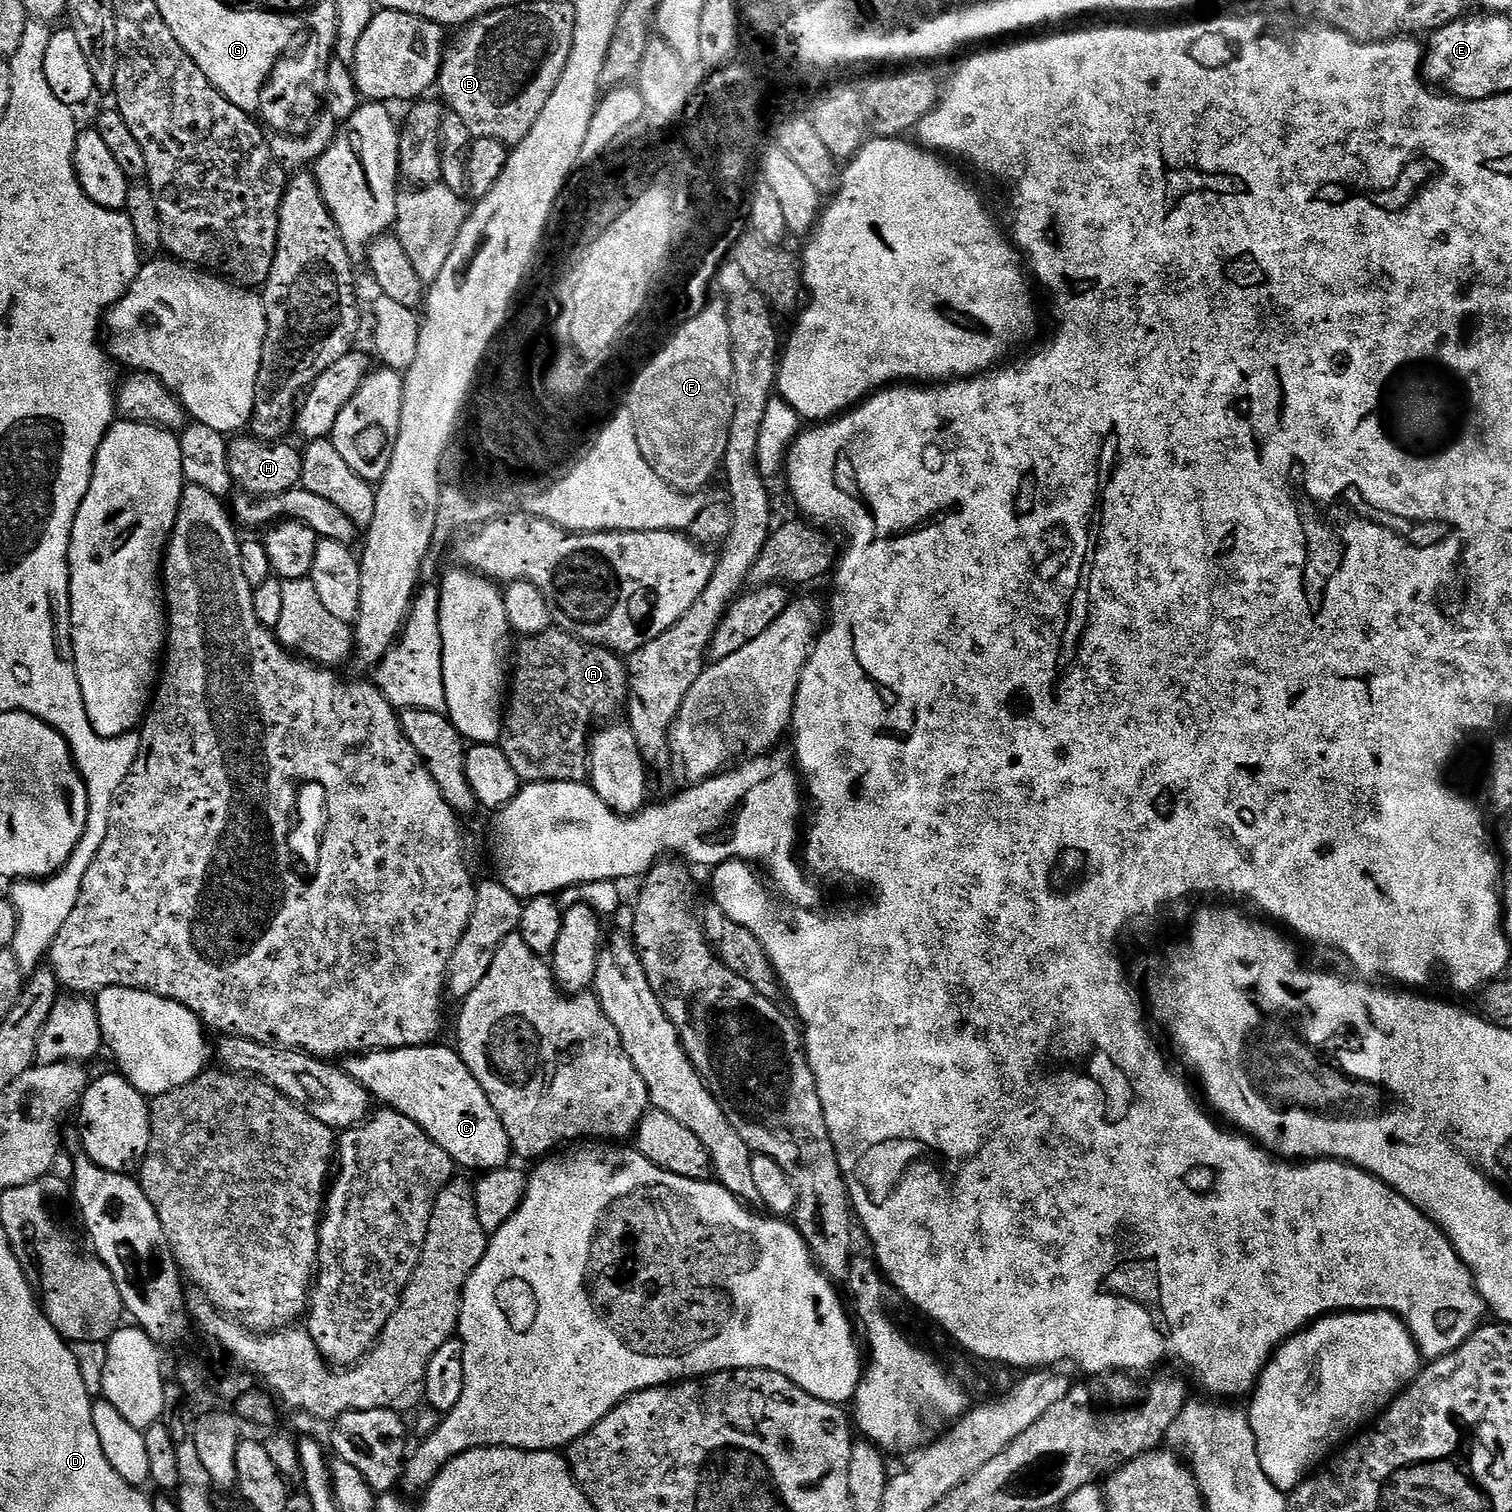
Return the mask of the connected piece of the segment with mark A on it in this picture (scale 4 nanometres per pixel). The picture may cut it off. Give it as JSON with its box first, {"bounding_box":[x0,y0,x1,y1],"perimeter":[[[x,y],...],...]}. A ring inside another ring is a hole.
{"bounding_box":[498,626,628,784],"perimeter":[[[549,626],[537,636],[525,636],[514,652],[514,675],[504,709],[504,729],[498,741],[501,750],[510,758],[510,766],[518,770],[521,781],[529,784],[542,782],[574,782],[588,780],[588,724],[599,725],[613,719],[616,711],[628,703],[628,665],[617,653],[598,644],[588,644]]]}

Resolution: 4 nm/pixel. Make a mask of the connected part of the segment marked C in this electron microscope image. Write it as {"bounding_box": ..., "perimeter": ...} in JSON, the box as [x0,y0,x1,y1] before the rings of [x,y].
{"bounding_box":[342,1042,513,1170],"perimeter":[[[440,1042],[414,1046],[413,1048],[381,1048],[379,1052],[366,1052],[349,1056],[342,1067],[354,1082],[358,1082],[370,1093],[373,1101],[394,1109],[398,1114],[406,1114],[410,1122],[418,1122],[446,1154],[461,1169],[480,1168],[491,1170],[505,1167],[508,1159],[513,1159],[512,1140],[506,1134],[506,1126],[502,1126],[502,1118],[498,1118],[498,1110],[490,1106],[490,1098],[486,1098],[486,1090],[478,1086],[478,1078],[470,1074],[466,1062],[462,1062],[460,1053],[455,1047],[443,1048]]]}

